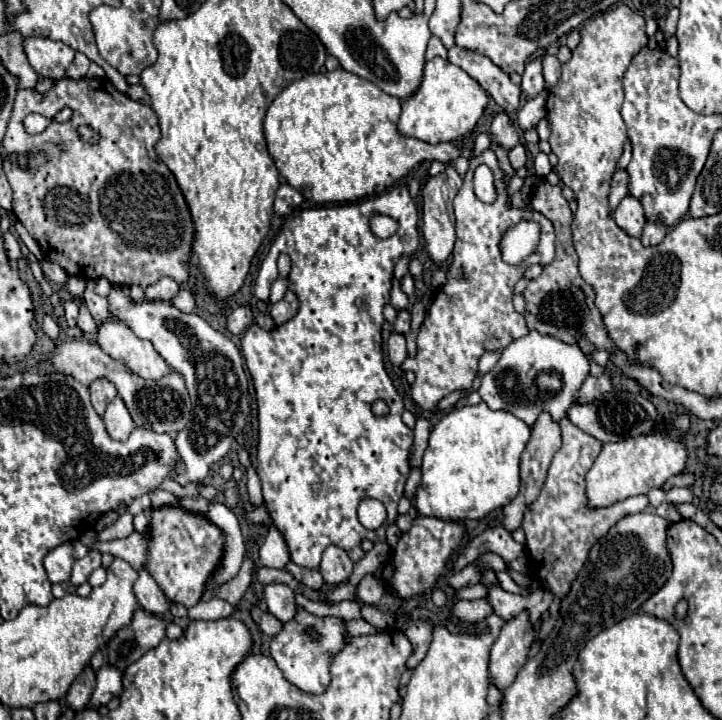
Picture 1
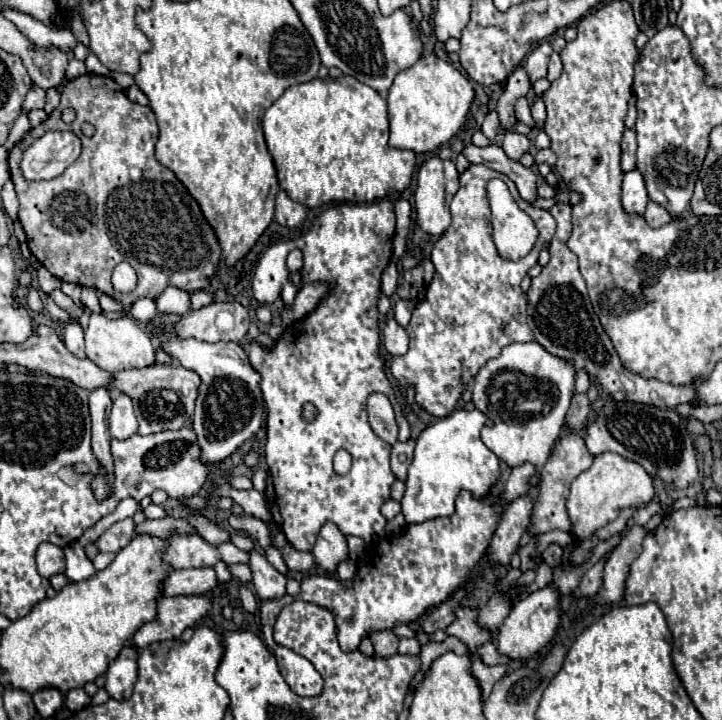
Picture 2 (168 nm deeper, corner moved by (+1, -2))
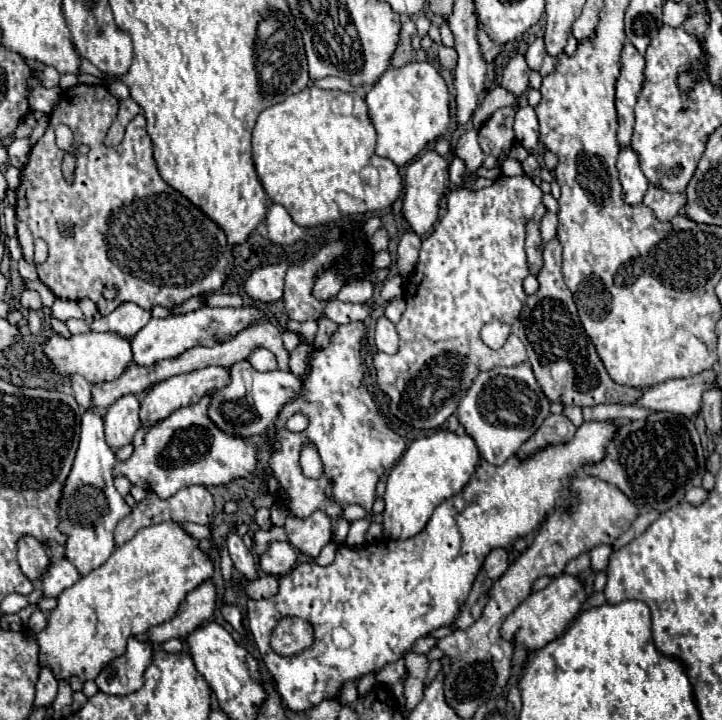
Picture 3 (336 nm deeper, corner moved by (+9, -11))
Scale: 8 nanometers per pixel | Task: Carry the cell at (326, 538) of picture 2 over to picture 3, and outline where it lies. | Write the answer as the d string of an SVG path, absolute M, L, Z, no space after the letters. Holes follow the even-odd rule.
M315 510L307 518L297 518L293 514L287 514L283 528L289 536L289 542L295 548L299 548L309 558L315 558L321 552L321 548L331 540L333 522L323 510Z

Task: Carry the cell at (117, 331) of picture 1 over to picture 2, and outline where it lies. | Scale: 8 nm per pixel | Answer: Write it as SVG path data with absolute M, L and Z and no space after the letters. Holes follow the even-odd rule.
M91 315L89 327L85 329L85 353L97 367L109 373L119 369L143 369L155 363L155 349L149 335L141 331L131 317L107 319L103 315Z

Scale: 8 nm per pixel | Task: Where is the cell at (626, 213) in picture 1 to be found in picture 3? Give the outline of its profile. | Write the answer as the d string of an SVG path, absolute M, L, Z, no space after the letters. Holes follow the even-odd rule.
M625 146L619 150L617 170L619 170L621 186L623 186L623 200L627 200L627 204L641 204L641 200L647 192L649 180L645 178L643 170L639 166L637 152L631 146Z

